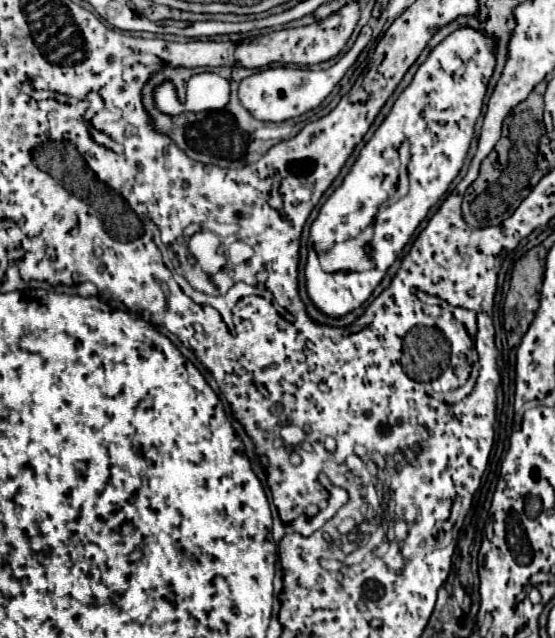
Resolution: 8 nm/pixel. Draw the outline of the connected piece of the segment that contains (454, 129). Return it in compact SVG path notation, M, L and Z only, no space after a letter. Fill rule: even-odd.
M459 29L451 33L445 41L441 41L427 61L417 69L413 83L397 97L391 113L385 117L385 121L377 127L373 137L367 141L367 145L361 149L359 159L351 167L349 175L343 179L343 185L335 189L335 193L327 199L327 203L321 207L319 217L311 225L311 239L309 239L309 257L307 257L307 293L313 299L313 303L327 315L341 317L353 309L357 309L361 303L365 303L373 289L381 283L385 271L391 267L391 263L397 259L397 255L403 251L419 223L427 217L429 209L443 197L443 193L449 189L451 181L457 177L459 169L463 167L463 161L469 151L469 143L473 139L473 127L477 117L481 115L483 97L487 93L487 83L495 67L495 55L493 55L493 41L483 37L481 33L473 29ZM403 141L409 141L411 145L411 159L407 165L409 173L409 191L405 197L393 201L397 193L399 183L399 147ZM363 229L373 229L373 245L375 245L375 265L377 269L371 271L337 271L327 273L319 265L319 253L327 247L331 247L337 241L345 241L351 237L357 237Z

